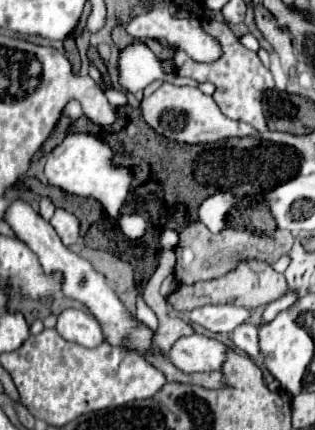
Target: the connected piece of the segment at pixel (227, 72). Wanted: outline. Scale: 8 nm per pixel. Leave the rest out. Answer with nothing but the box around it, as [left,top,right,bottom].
[175,19,275,133]

